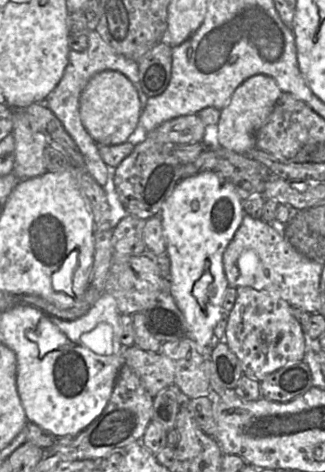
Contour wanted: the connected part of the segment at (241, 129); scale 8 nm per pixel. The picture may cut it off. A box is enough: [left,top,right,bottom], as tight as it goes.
[217,74,281,154]

